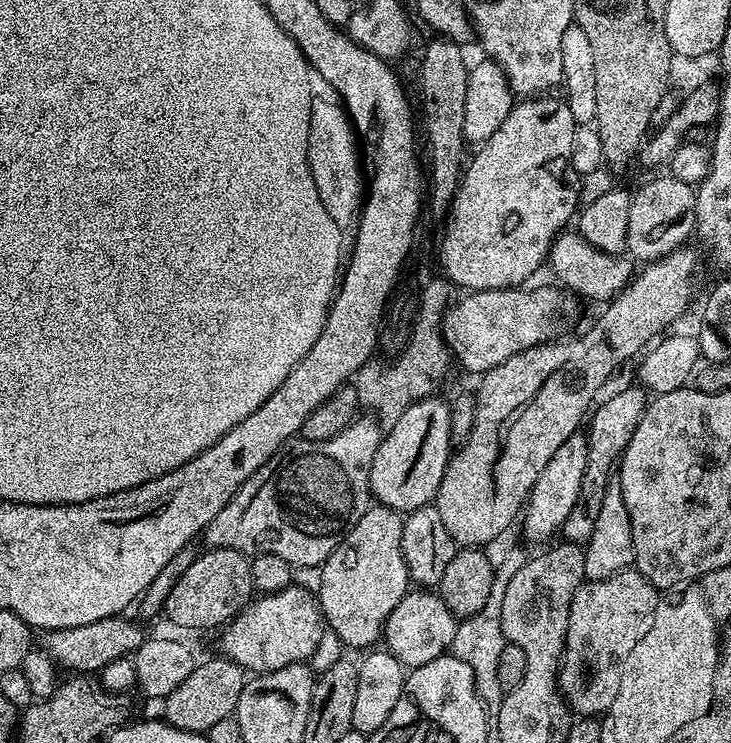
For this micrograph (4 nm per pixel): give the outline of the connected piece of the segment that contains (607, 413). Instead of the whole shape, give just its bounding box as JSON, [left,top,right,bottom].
[562,387,650,542]

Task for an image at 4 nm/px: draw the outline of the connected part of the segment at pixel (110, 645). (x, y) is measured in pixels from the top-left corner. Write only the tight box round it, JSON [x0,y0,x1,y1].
[42,614,146,674]

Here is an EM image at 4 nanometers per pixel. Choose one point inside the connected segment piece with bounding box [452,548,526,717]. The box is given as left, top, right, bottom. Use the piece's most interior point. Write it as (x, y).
(482, 633)

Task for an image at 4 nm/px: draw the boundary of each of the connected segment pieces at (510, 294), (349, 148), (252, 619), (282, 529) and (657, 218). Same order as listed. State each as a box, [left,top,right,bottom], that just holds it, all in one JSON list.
[[443,286,577,374],[307,101,366,230],[219,586,325,673],[203,414,381,568],[626,174,696,263]]

